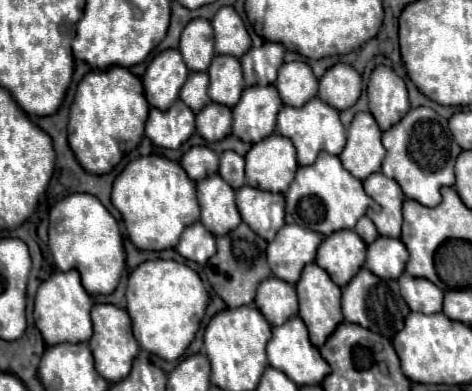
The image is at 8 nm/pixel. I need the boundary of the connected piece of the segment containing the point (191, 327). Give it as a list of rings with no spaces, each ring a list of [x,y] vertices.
[[[154,259],[144,261],[136,269],[132,269],[126,289],[126,301],[126,311],[132,319],[134,337],[140,347],[166,361],[174,361],[186,351],[196,331],[200,329],[208,293],[198,273],[188,265],[176,263],[172,259]]]

